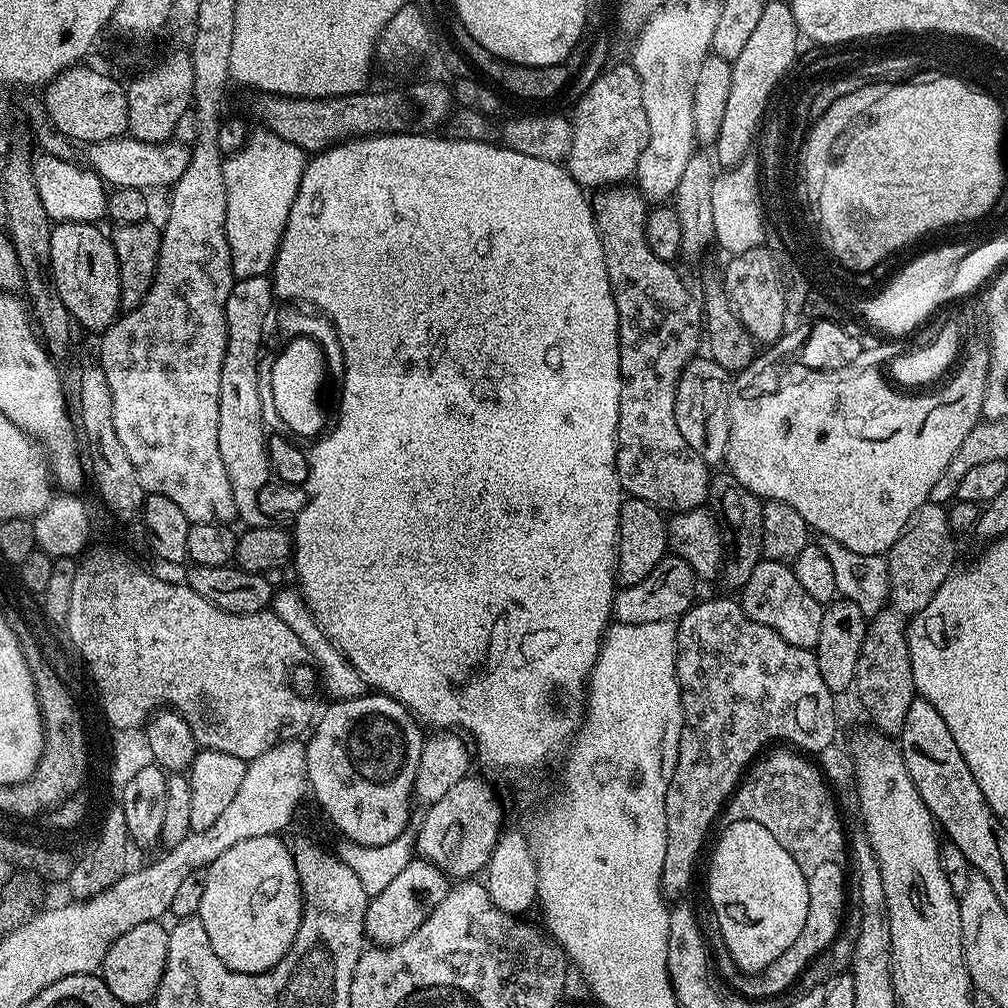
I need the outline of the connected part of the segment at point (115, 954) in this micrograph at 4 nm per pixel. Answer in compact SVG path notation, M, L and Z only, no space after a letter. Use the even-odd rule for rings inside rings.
M160 920L143 922L132 930L127 930L110 946L102 965L102 979L114 994L126 1006L132 1004L144 1004L155 997L160 989L162 974L166 970L166 958L168 957L169 929L163 928Z

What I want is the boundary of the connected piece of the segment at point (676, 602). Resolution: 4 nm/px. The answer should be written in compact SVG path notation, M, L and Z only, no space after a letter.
M668 554L663 560L642 578L637 584L623 585L612 599L613 617L621 624L641 624L642 622L679 621L693 604L697 603L696 584L698 577L695 570L682 558Z

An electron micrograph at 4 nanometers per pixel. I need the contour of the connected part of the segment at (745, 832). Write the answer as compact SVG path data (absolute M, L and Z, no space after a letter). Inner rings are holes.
M734 822L721 832L708 864L708 900L716 911L714 923L719 926L724 945L734 958L737 969L744 974L759 974L766 971L776 958L786 954L786 950L794 946L794 938L802 934L802 926L806 926L807 920L808 877L779 844L778 838L758 822Z

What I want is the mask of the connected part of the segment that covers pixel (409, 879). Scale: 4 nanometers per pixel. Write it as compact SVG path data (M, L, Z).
M412 858L396 877L377 896L368 901L364 919L364 935L373 945L381 948L393 948L398 942L406 942L414 930L426 922L429 914L446 898L450 887L450 877L439 866L423 858Z

